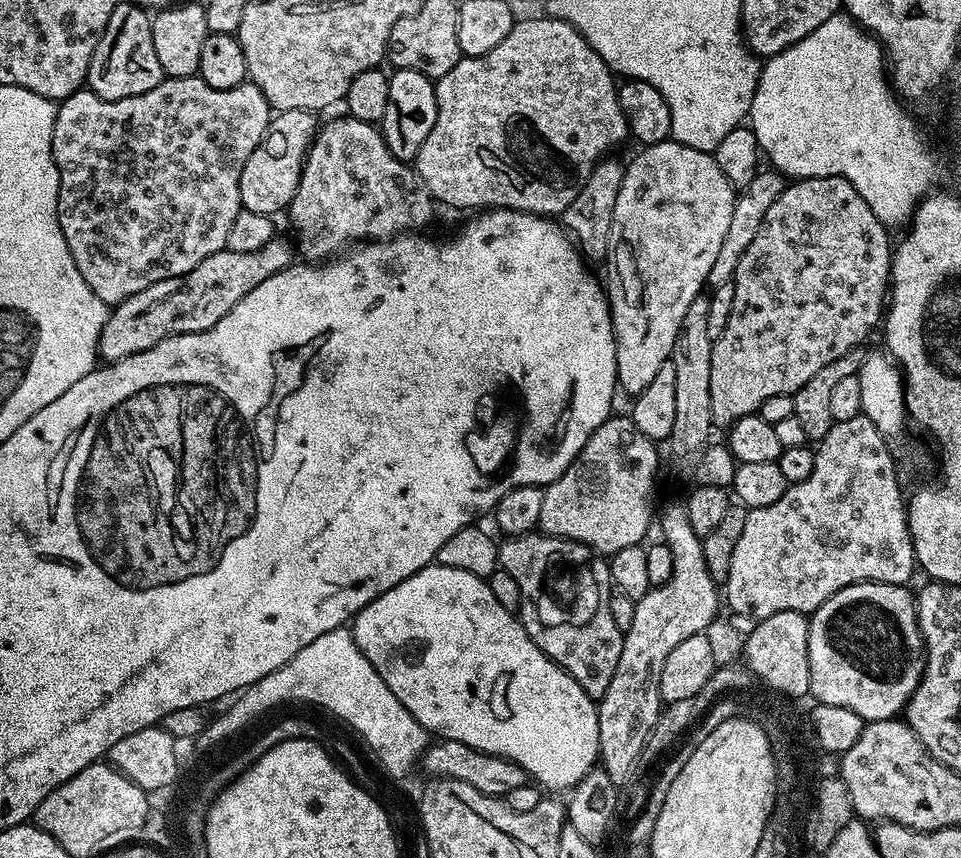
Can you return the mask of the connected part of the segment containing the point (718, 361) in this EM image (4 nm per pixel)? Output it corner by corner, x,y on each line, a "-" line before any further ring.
827,176
826,178
806,178
805,180
793,179
778,194
778,198
770,210
766,210
766,218
762,218
762,227
758,229
758,234
754,237
754,242
738,258
738,270
734,270
730,283
734,286
734,306
730,306
730,318
726,318
726,330
717,340
712,341
712,353
710,354
710,410
712,411
713,425
730,426
738,418
759,413
762,402
766,398
775,396
796,395
796,391
822,366
830,366
838,358
842,358
846,353
853,351
872,332
872,327
879,325
882,320
882,313
886,308
886,301
890,296
890,281
892,278
892,254
894,251
893,241
888,241
889,229
884,227
884,223
870,210
866,198
846,182
846,178
841,176

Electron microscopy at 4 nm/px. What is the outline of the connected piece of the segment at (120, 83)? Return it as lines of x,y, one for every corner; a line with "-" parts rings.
134,2
117,3
114,14
110,14
110,22
106,22
98,50
94,50
87,87
102,98
117,100
134,98
134,94
146,94
146,90
154,90
154,86
158,86
165,78
158,54
154,51
152,16

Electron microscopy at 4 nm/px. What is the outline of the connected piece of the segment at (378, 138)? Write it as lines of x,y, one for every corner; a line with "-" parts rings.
341,115
341,120
319,125
316,137
308,147
298,190
286,209
286,217
300,237
294,248
305,261
327,262
357,242
390,240
393,236
424,230
432,220
434,201
411,163
394,158
384,141
384,133
377,125

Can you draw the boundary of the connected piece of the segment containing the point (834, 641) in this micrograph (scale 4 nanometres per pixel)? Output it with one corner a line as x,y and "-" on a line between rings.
851,584
838,594
834,594
822,606
811,613
808,621
808,657
810,658
810,692
821,704
830,706
842,706
846,710
854,710
866,722
873,720
891,720
899,717
908,707
908,700
916,692
920,685
920,679
924,676
924,639
918,626
918,614
916,613
916,598
911,587
903,584

